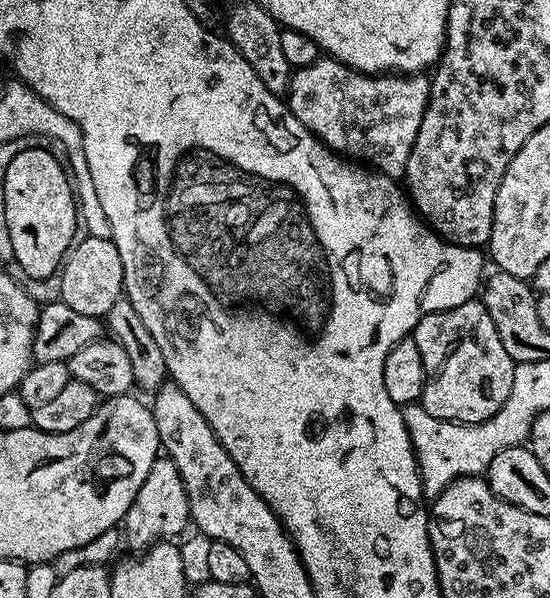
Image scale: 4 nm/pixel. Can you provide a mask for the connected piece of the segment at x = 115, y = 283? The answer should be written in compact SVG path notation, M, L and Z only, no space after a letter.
M81 236L64 258L58 276L60 300L66 303L66 307L74 307L74 311L82 315L90 315L97 319L107 318L108 313L117 308L125 296L122 255L118 255L118 247L111 237L98 239Z

